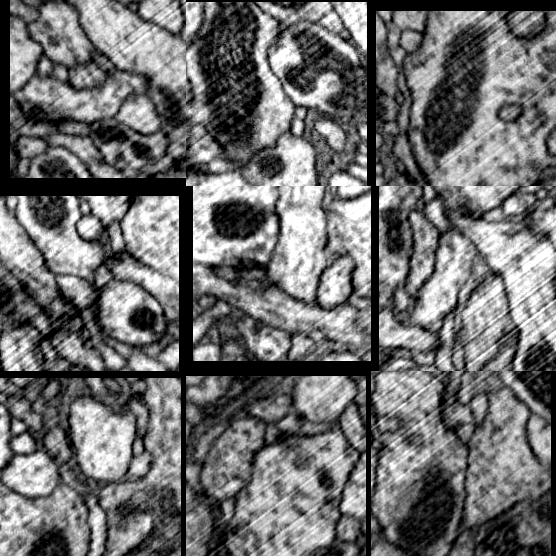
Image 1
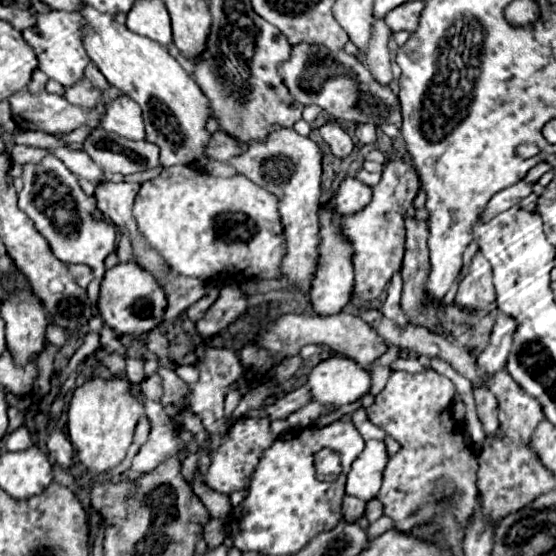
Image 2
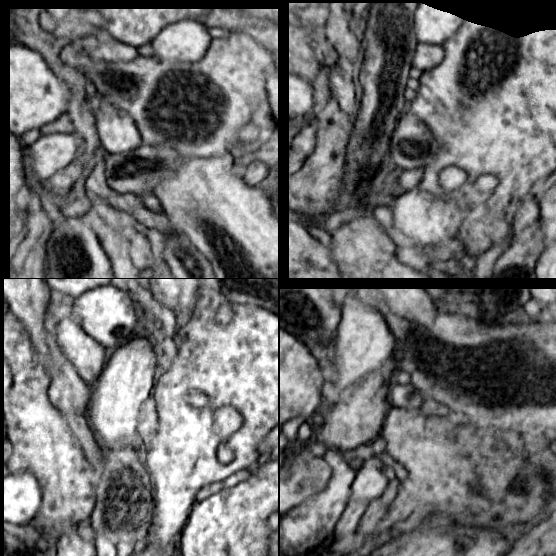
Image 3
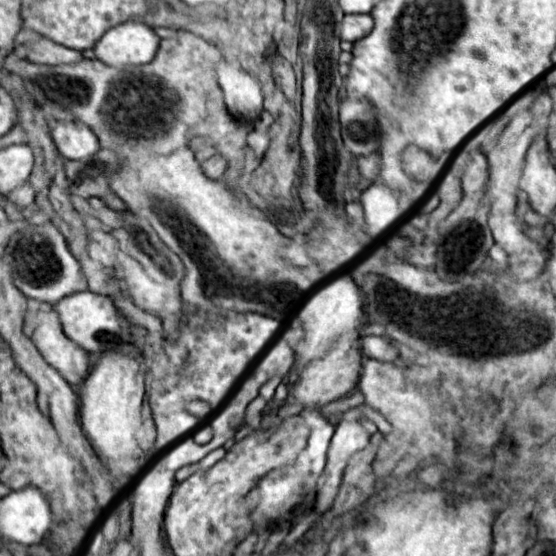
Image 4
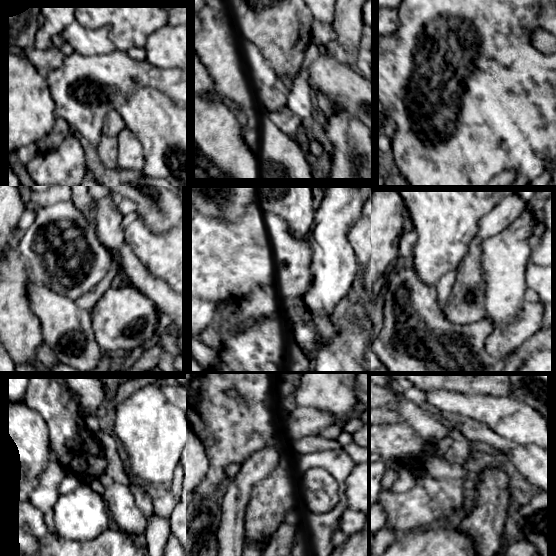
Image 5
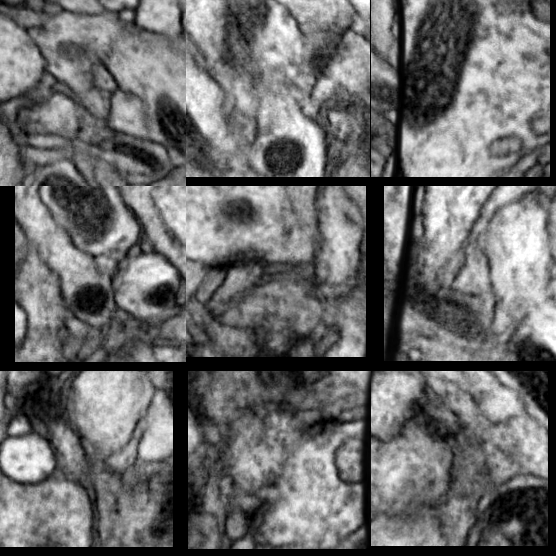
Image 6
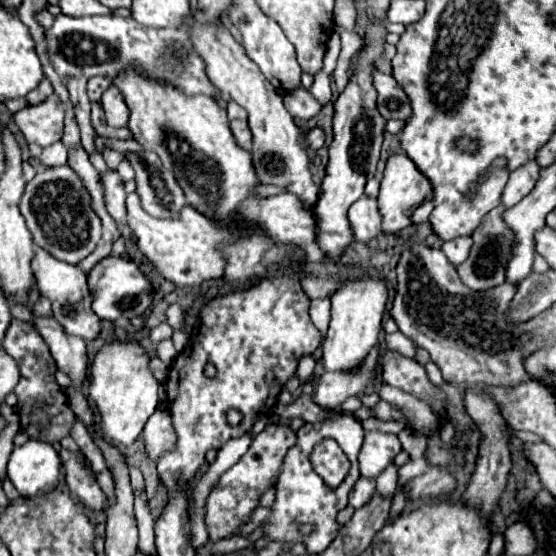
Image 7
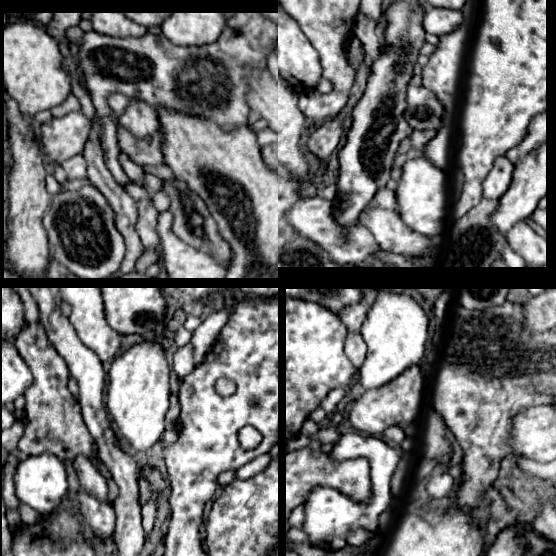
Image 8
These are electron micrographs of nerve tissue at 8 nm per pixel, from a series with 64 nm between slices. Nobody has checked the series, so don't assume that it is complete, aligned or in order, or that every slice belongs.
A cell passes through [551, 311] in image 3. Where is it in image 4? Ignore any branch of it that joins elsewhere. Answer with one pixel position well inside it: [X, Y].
[529, 266]

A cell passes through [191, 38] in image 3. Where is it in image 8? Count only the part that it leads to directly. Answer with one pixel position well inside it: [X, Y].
[197, 24]

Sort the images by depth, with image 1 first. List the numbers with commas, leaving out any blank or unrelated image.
1, 2, 6, 5, 7, 8, 4, 3

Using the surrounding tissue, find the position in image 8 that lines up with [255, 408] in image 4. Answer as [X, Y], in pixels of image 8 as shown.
[313, 421]

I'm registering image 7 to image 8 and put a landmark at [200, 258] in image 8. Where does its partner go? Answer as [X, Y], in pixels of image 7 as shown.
[173, 236]

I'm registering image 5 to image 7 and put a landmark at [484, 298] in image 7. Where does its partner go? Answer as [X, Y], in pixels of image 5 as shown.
[471, 325]

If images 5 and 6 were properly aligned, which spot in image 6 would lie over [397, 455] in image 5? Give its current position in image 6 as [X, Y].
[382, 421]

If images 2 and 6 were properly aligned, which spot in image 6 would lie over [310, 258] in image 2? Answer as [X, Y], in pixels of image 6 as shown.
[314, 242]

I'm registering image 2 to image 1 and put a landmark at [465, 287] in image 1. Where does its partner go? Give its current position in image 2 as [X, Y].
[459, 281]

